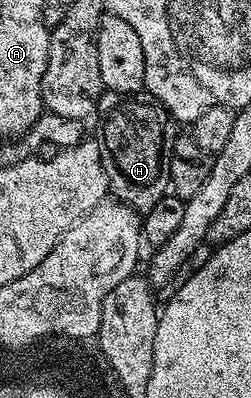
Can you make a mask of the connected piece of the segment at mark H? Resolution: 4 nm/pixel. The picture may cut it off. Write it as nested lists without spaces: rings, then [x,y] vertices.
[[[107,91],[100,94],[95,116],[100,117],[98,140],[104,155],[109,194],[141,215],[148,213],[170,189],[168,158],[174,144],[172,116],[164,105],[147,95]]]

